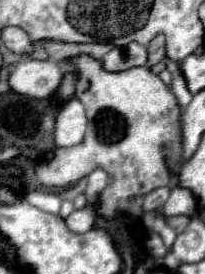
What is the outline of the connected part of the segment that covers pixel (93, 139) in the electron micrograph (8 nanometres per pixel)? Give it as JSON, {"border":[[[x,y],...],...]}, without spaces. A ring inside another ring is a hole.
{"border":[[[76,55],[66,59],[64,69],[78,77],[74,97],[86,107],[88,129],[82,143],[46,153],[36,165],[36,181],[44,187],[66,189],[98,165],[112,179],[100,199],[98,215],[108,219],[118,213],[140,215],[142,197],[152,189],[169,185],[166,163],[172,171],[180,163],[180,109],[174,95],[148,67],[112,73],[94,57]]]}

